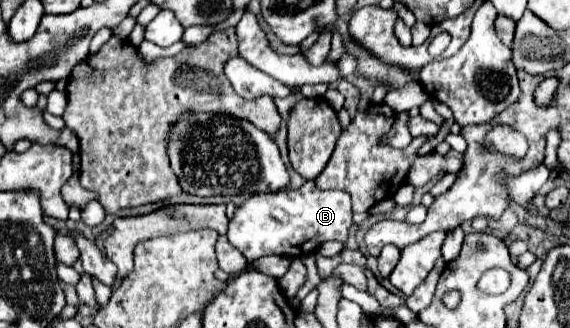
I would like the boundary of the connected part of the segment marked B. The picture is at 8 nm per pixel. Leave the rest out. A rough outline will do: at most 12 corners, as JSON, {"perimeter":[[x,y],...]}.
{"perimeter":[[346,191],[252,195],[228,241],[248,261],[346,243]]}

